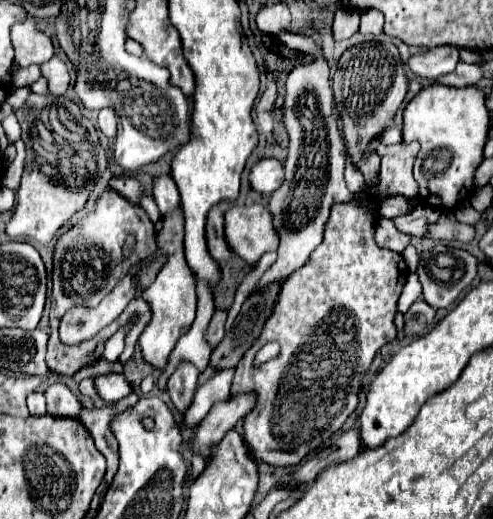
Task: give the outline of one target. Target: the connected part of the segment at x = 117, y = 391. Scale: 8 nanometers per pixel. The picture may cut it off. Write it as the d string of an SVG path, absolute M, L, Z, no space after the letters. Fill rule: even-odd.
M109 374L109 376L99 376L95 378L99 396L107 402L119 402L123 398L127 398L133 392L133 386L127 382L127 378L123 374Z

